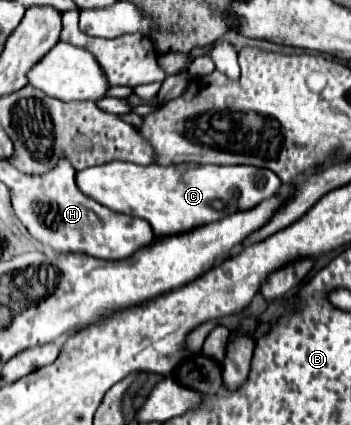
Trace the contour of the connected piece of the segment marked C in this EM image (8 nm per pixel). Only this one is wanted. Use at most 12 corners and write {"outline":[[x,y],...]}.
{"outline":[[257,166],[77,172],[113,212],[173,236],[249,210],[281,180]]}

